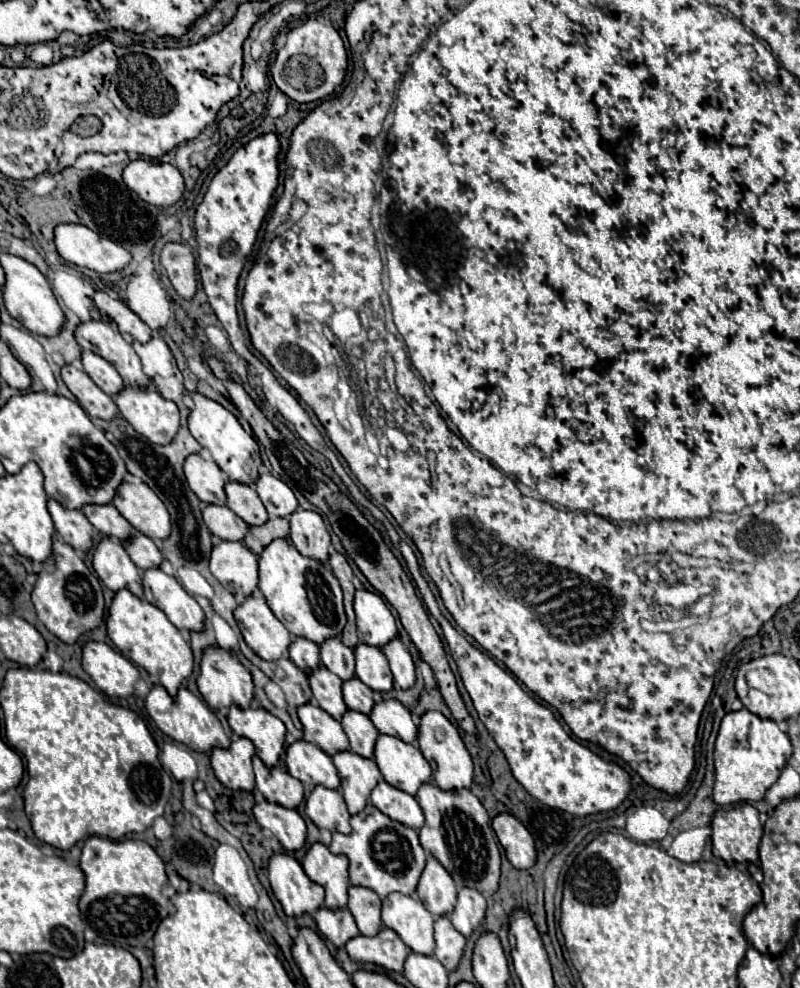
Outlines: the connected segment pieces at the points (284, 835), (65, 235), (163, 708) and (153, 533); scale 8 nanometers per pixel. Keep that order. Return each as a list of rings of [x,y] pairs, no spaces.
[[[266,800],[254,806],[254,818],[260,828],[270,830],[286,852],[296,852],[306,842],[306,824],[296,810],[270,804]]]
[[[60,224],[56,228],[56,248],[66,262],[98,274],[120,272],[132,260],[130,252],[120,244],[98,236],[82,224]]]
[[[154,686],[150,690],[150,694],[146,696],[146,710],[148,710],[150,718],[156,722],[156,726],[166,736],[170,736],[174,742],[186,744],[194,752],[206,752],[208,754],[214,748],[228,748],[230,746],[230,738],[224,734],[222,724],[216,718],[216,714],[204,704],[202,698],[194,696],[186,688],[180,688],[178,696],[172,698],[162,686]]]
[[[124,482],[114,498],[114,506],[136,532],[152,540],[166,540],[166,536],[170,536],[170,514],[146,484]]]

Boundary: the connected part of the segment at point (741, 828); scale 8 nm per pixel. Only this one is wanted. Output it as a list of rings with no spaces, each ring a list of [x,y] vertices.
[[[736,804],[732,808],[718,808],[710,822],[712,854],[722,860],[756,862],[758,844],[762,838],[762,824],[758,810],[752,804]]]

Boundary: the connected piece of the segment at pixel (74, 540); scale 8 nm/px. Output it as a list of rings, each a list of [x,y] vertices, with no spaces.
[[[48,500],[48,510],[54,520],[60,540],[70,544],[76,552],[86,554],[92,548],[94,528],[80,510],[68,510],[54,500]]]

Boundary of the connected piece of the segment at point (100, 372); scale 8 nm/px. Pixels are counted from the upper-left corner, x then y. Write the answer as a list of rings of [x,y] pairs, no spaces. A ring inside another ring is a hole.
[[[82,352],[82,366],[84,372],[94,380],[94,384],[104,390],[108,396],[116,396],[124,388],[124,380],[116,372],[116,368],[106,362],[102,356],[94,352]]]

